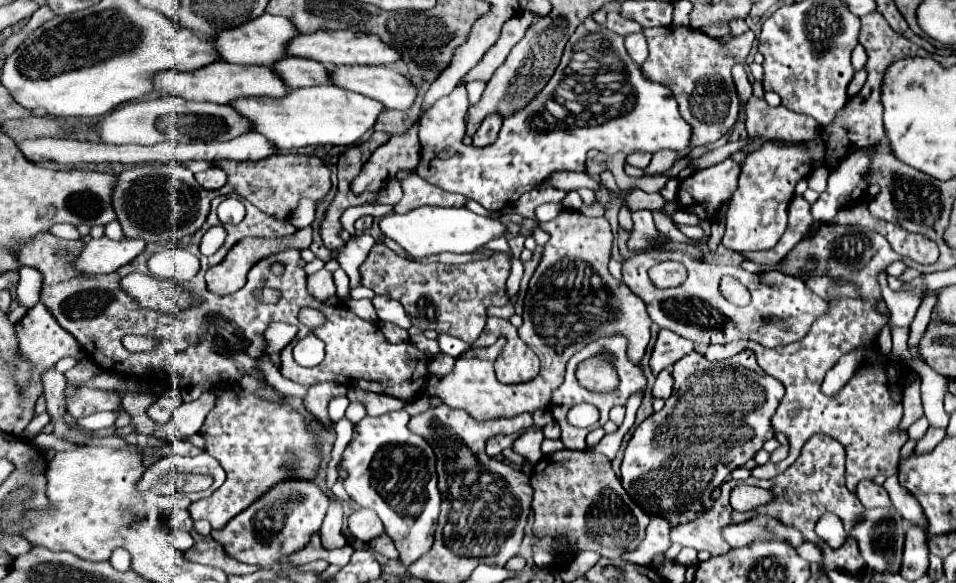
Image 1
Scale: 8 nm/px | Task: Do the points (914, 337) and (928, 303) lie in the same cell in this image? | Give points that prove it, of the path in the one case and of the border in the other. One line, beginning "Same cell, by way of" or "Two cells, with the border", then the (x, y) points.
Same cell, by way of (921, 320)

